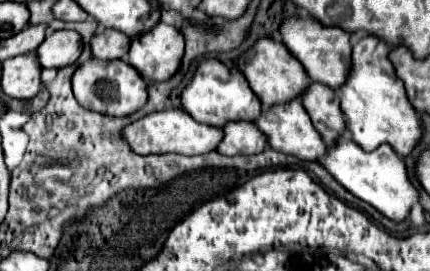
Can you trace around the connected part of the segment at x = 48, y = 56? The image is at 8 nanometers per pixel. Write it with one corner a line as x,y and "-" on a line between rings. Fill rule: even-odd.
55,30
37,46
35,54
41,68
63,68
73,64
83,50
81,36
73,30

